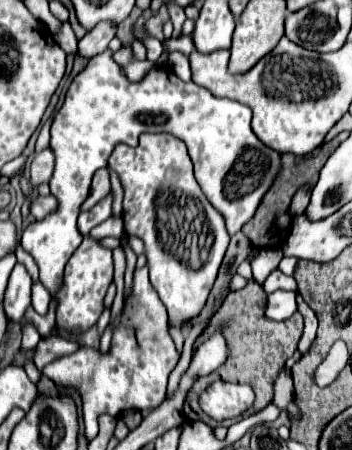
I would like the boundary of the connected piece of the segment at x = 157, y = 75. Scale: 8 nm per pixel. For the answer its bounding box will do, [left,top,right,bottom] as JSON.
[20,48,282,296]

